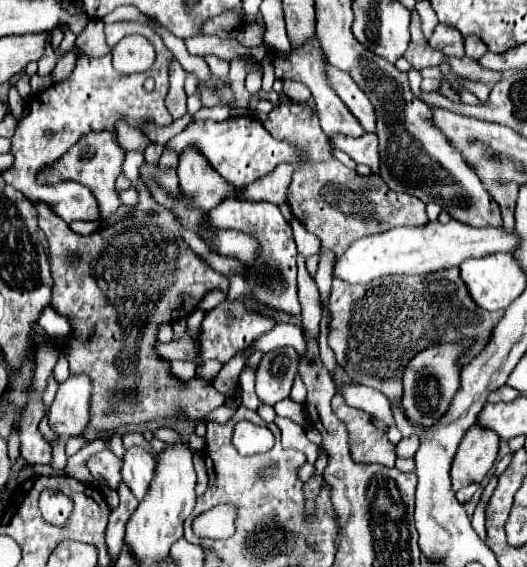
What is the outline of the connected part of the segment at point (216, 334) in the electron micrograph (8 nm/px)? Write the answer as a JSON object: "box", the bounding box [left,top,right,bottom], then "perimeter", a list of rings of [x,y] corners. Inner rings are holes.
{"box":[196,300,274,364],"perimeter":[[[224,300],[220,306],[206,312],[206,318],[202,322],[202,334],[200,334],[200,360],[196,364],[202,364],[204,360],[210,360],[210,358],[216,358],[222,364],[226,364],[236,352],[244,350],[252,340],[272,330],[272,326],[274,322],[270,318],[248,312],[244,304],[228,304],[228,300]],[[228,314],[232,318],[228,318]]]}

